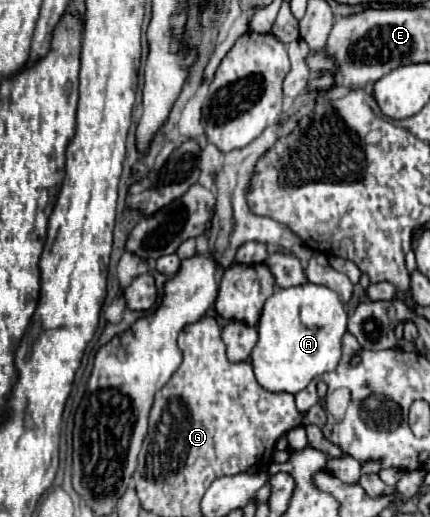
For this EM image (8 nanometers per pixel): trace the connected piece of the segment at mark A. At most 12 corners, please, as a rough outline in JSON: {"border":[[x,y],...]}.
{"border":[[276,288],[251,363],[296,394],[340,362],[348,314],[330,288]]}

